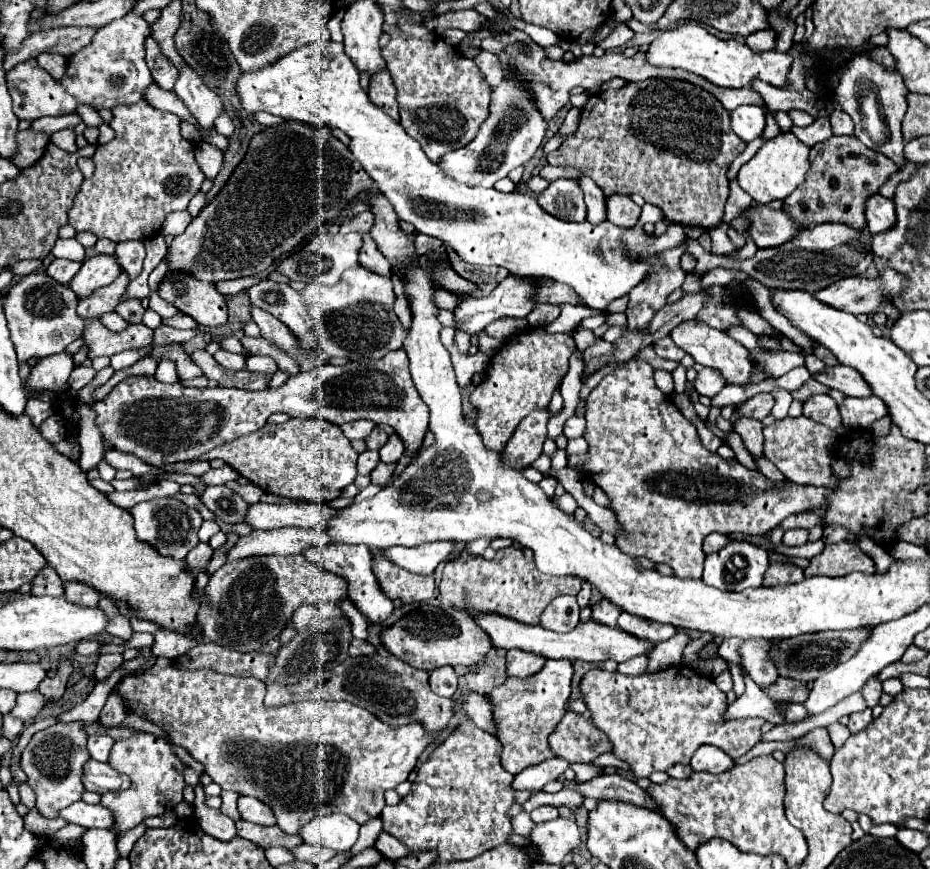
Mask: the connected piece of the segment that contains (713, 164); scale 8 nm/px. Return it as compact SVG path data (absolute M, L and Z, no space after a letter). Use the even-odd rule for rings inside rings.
M651 79L627 83L619 91L591 95L581 109L579 129L567 137L559 149L547 155L549 165L575 167L591 177L605 195L639 193L647 203L659 207L667 221L683 227L715 229L723 223L725 201L729 197L729 165L743 153L743 143L729 125L729 111L705 89L677 79Z

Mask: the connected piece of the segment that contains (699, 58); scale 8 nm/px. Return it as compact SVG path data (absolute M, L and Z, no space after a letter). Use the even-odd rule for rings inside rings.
M691 23L677 25L675 29L665 29L657 39L653 39L647 49L647 61L655 67L685 69L721 87L749 87L751 79L761 79L775 87L785 87L787 71L791 67L791 55L787 53L779 51L753 53L743 41L717 39L703 27Z

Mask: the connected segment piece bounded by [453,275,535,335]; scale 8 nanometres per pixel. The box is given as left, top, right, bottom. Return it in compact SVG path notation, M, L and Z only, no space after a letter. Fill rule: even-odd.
M509 275L505 281L501 281L493 293L489 297L483 299L467 299L461 301L453 315L455 315L455 329L457 331L465 331L469 335L477 335L481 329L485 329L491 321L501 319L501 317L527 317L527 313L533 309L533 293L535 293L535 283L531 279L515 279L513 275Z

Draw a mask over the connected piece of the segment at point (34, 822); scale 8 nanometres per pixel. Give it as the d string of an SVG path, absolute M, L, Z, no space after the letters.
M34 807L24 816L24 825L28 831L41 837L50 837L68 823L60 817L47 819Z

